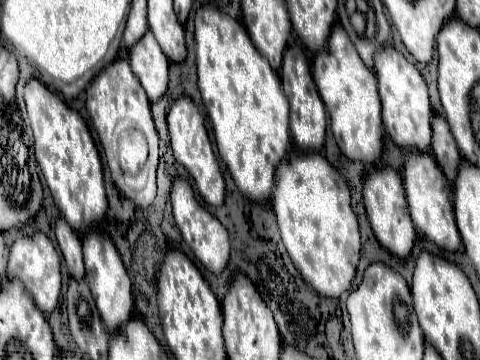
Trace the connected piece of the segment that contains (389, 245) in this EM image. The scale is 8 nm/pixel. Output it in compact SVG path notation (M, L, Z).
M387 167L373 171L363 183L363 201L365 201L371 229L377 237L377 241L381 243L381 247L399 259L407 259L413 249L417 231L411 221L411 215L407 213L407 199L403 193L401 175L395 169L387 169Z

